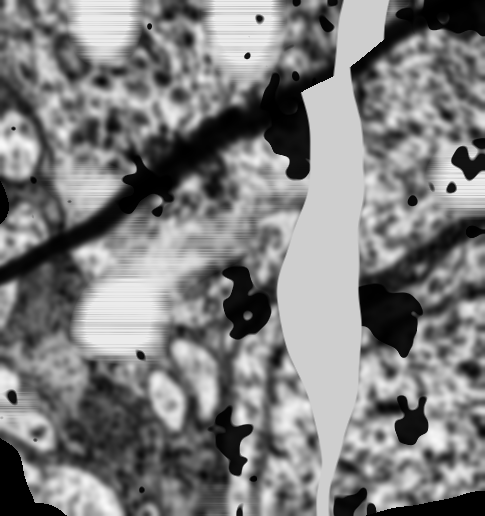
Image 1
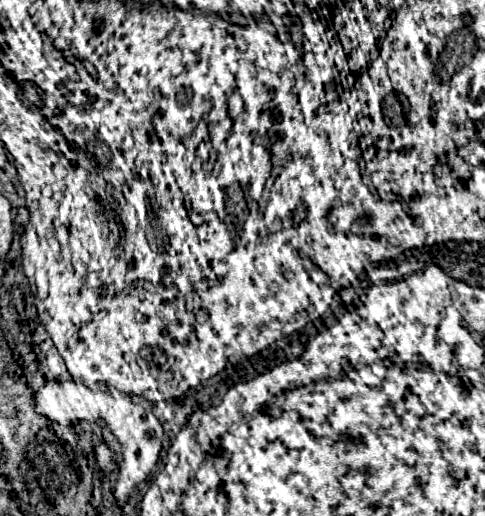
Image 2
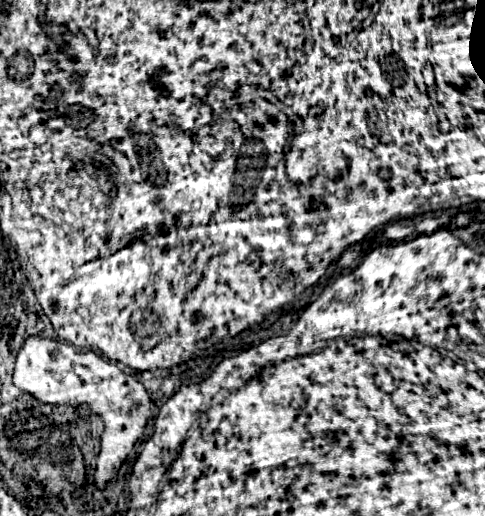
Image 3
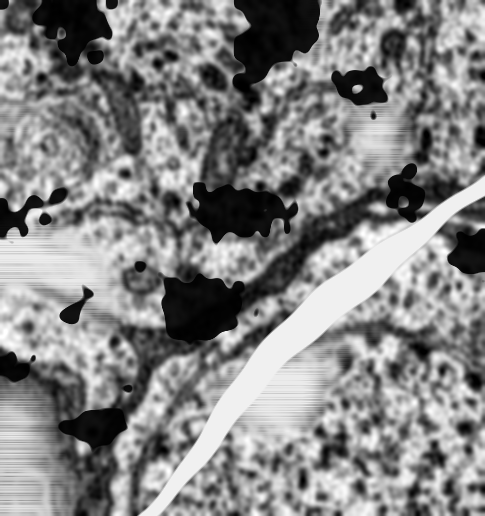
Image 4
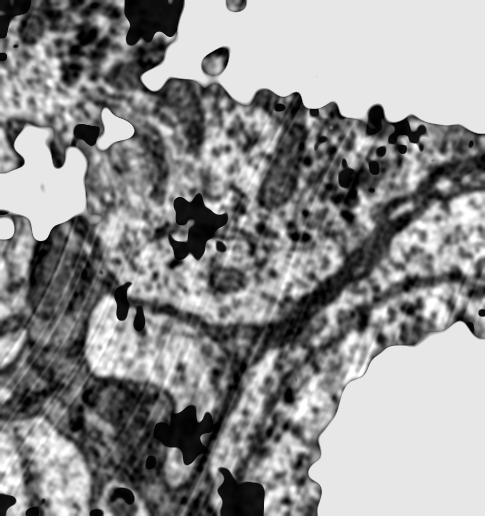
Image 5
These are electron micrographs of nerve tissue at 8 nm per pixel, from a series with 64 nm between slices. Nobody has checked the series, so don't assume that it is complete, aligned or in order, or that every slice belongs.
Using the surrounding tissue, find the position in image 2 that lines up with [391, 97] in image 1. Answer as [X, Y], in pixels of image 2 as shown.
[298, 177]

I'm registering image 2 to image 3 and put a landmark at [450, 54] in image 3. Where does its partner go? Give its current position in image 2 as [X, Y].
[459, 92]

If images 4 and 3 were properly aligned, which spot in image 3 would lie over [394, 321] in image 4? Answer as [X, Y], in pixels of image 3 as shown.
[377, 330]

